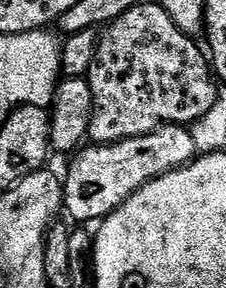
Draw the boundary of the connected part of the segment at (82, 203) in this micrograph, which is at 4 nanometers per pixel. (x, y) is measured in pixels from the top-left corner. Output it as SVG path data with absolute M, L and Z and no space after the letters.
M160 126L147 136L86 145L76 151L73 159L77 159L70 164L69 171L63 174L64 213L69 213L77 222L100 223L114 214L136 190L167 172L188 166L198 154L192 129L184 126Z

